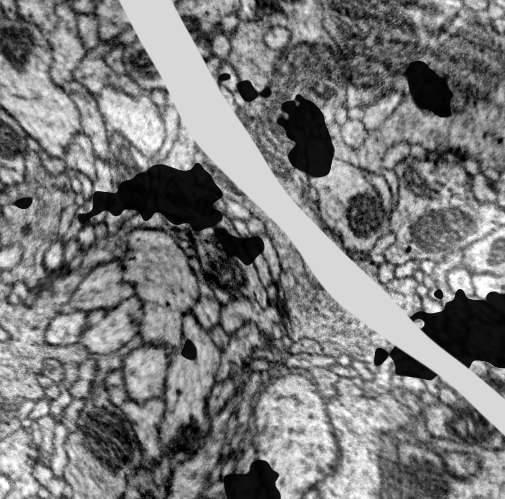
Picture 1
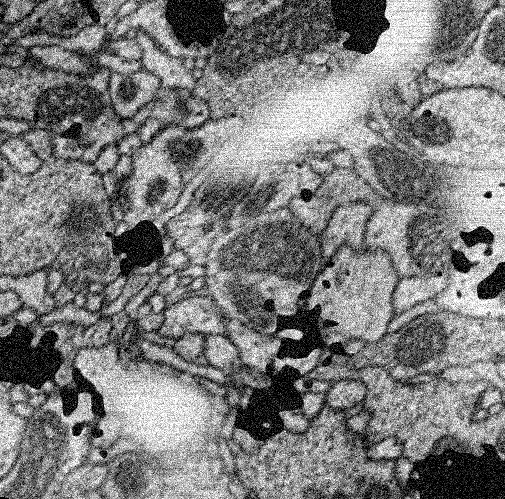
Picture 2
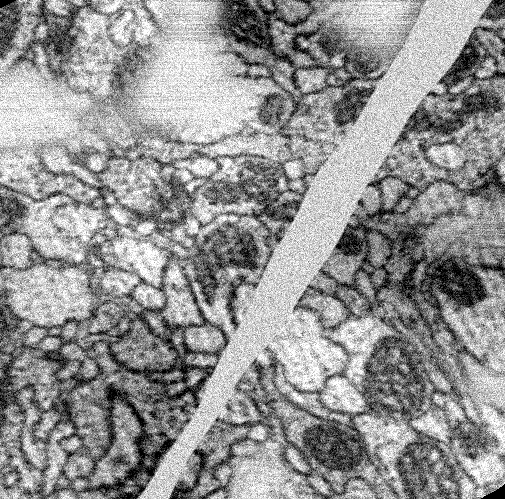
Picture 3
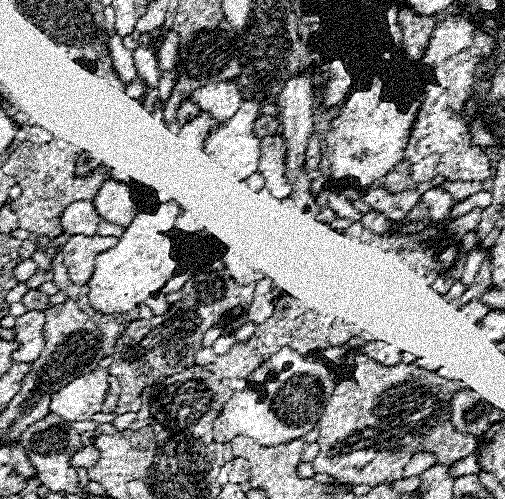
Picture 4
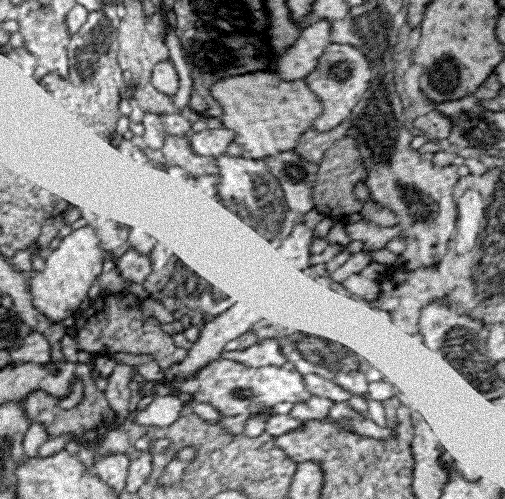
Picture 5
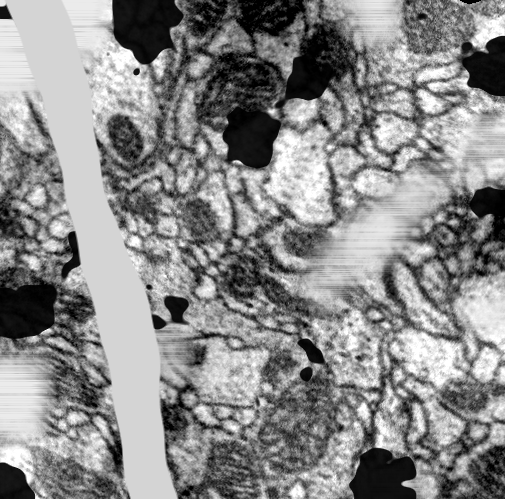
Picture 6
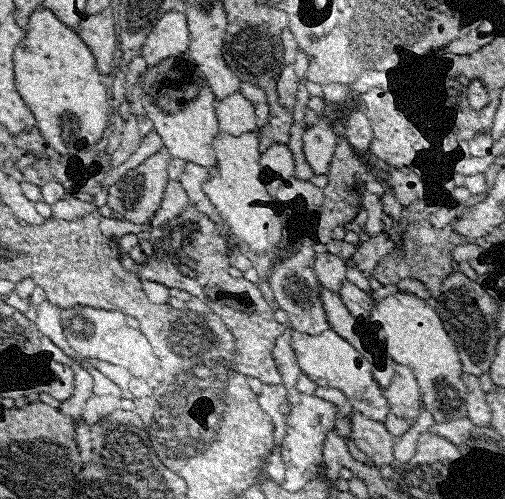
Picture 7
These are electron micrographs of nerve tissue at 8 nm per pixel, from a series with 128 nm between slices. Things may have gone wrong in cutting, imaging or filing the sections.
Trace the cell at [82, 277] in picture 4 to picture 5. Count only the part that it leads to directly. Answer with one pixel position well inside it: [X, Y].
[208, 143]

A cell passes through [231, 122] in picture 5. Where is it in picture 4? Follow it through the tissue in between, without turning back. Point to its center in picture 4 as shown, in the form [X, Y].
[127, 275]

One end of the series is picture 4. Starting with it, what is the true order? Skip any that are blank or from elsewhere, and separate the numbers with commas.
4, 1, 7, 6, 3, 2, 5

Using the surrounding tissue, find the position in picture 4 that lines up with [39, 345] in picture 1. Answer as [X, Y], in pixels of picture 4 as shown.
[66, 185]

